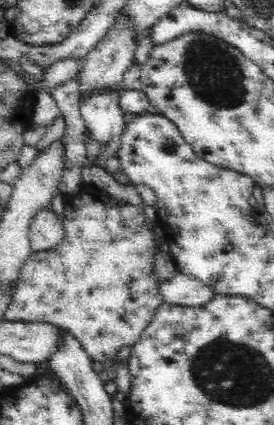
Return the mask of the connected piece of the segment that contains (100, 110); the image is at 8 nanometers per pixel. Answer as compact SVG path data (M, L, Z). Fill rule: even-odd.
M123 89L114 93L95 93L90 99L80 99L81 119L84 120L90 142L96 143L100 149L112 140L119 140L127 128L124 113L118 107L118 96Z

